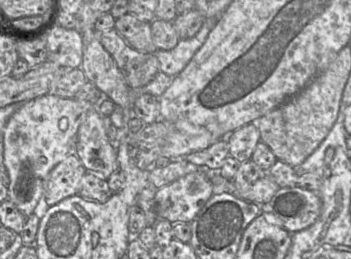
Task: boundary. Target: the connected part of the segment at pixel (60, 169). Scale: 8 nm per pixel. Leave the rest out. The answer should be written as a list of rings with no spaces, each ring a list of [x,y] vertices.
[[[75,153],[68,155],[58,163],[47,177],[44,200],[48,206],[79,192],[79,184],[87,173],[84,165]]]

